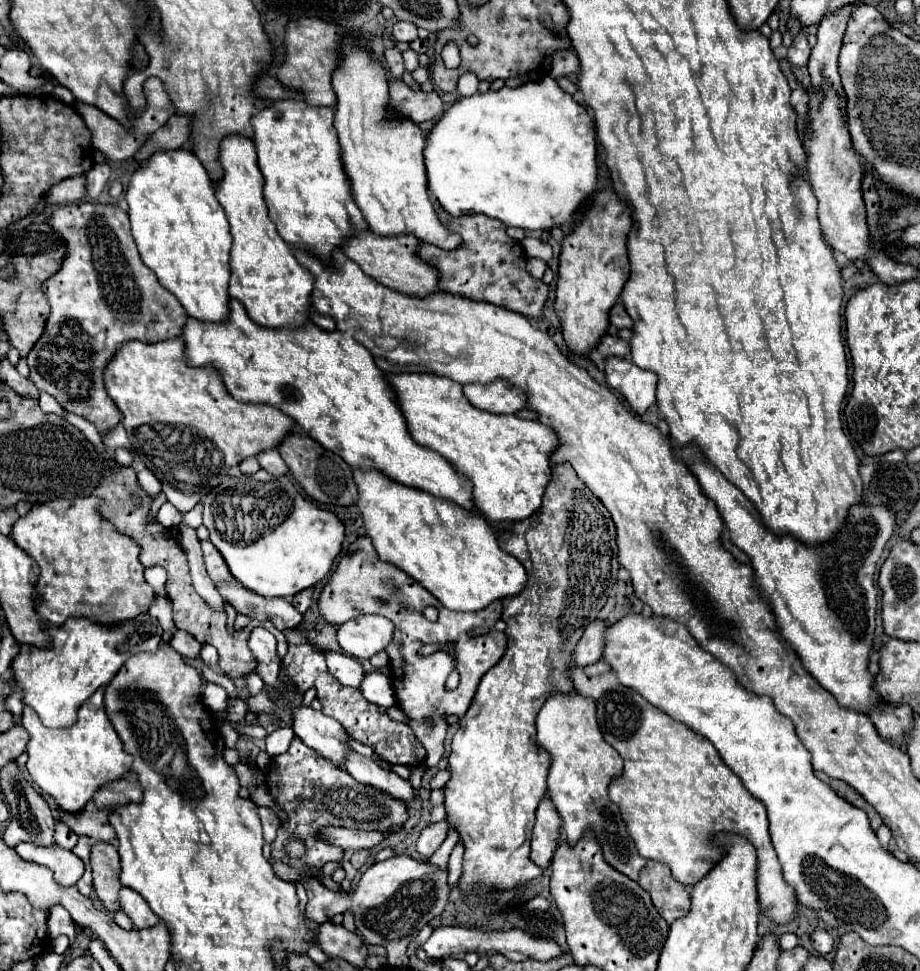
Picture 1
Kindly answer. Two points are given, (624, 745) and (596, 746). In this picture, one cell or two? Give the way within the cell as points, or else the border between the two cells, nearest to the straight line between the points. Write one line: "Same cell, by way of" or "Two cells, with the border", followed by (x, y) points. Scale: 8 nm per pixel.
Two cells, with the border (595, 701), (600, 730), (606, 742), (620, 754), (623, 760), (622, 773), (610, 782), (608, 792), (610, 800), (620, 809), (622, 820), (626, 825)

